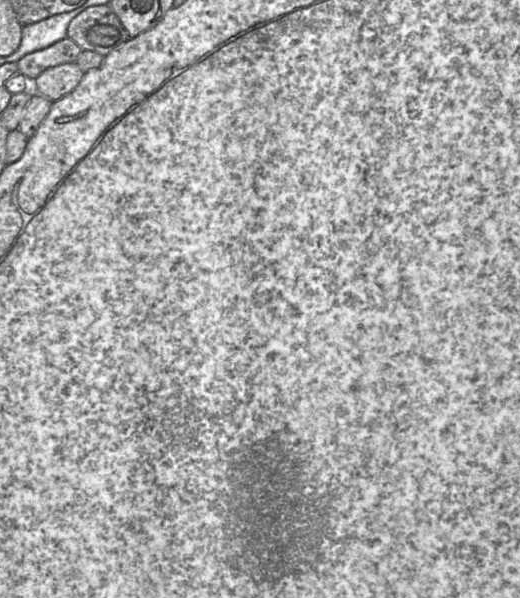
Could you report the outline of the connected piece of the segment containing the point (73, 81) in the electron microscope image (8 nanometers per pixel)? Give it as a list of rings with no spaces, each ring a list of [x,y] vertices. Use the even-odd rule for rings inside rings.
[[[76,62],[60,64],[44,70],[31,82],[31,89],[51,101],[56,101],[72,92],[83,75],[84,72]]]

